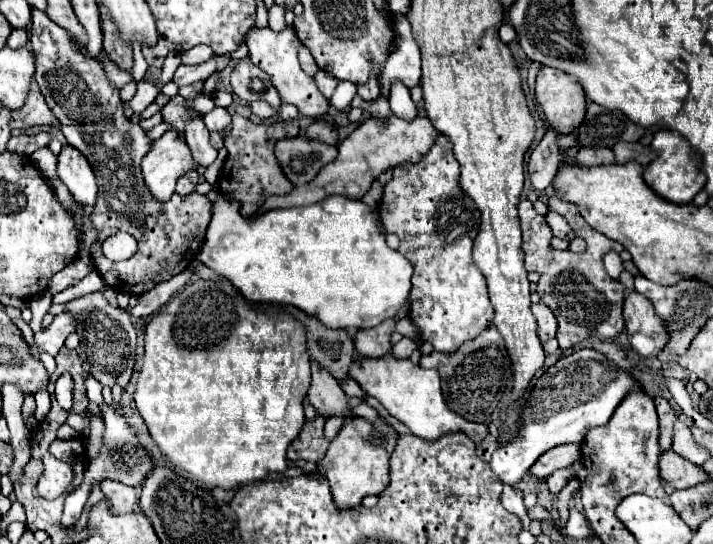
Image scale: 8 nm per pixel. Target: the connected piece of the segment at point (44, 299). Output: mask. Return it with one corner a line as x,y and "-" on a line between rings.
45,290
43,293
39,293
30,301
30,309
33,313
33,318
29,324
34,333
44,329
42,326
42,319
48,313
50,306
52,305
52,294
49,290

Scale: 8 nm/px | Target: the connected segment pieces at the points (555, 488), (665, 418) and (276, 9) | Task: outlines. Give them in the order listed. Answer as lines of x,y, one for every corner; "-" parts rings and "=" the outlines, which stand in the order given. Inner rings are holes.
556,470
556,472
554,472
550,478
546,478
548,488
550,488
550,492
552,492
552,494
558,494
558,492
564,488
566,480
568,480
566,470
=
660,396
654,398
656,410
658,410
658,420
660,420
660,450
666,452
672,448
672,426
676,422
676,412
674,408
=
272,6
270,14
268,14
268,22
270,22
272,30
276,30
276,32
284,30
286,28
286,24
284,24
284,10
280,6

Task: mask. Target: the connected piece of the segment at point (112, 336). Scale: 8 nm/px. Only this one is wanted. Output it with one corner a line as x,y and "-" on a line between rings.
92,292
88,296
68,302
66,312
72,312
78,318
76,326
76,332
80,336
78,354
80,360
88,366
90,374
104,386
120,384
124,388
130,380
136,356
136,330
130,322
130,314
126,310
110,306
104,300
102,292

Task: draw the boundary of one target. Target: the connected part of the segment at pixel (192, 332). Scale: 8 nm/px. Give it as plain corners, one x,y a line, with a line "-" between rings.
200,278
200,280
192,280
190,284
186,284
166,304
166,308
162,308
158,314
154,314
154,318
146,326
144,342
146,342
146,354
144,354
144,366
142,366
140,376
138,376
134,402
136,402
140,416
144,418
146,426
148,426
152,440
158,444
160,452
168,458
168,462
174,466
174,470
182,472
190,482
194,482
196,486
200,486
204,490
212,490
212,488
234,490
242,484
264,480
268,474
284,472
288,468
286,450
288,450
290,442
294,442
294,438
298,438
298,434
304,426
302,402
304,402
304,396
306,396
308,386
310,386
310,358
308,358
308,352
304,346
304,342
306,342
304,326
298,320
294,320
292,316
288,316
280,310
278,310
278,314
276,312
268,312
268,314
256,312
232,288
232,284
212,282
212,280

